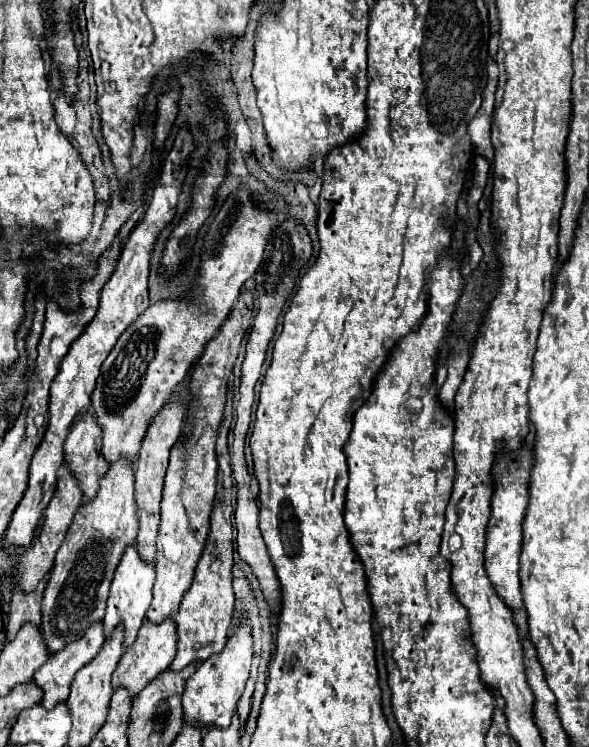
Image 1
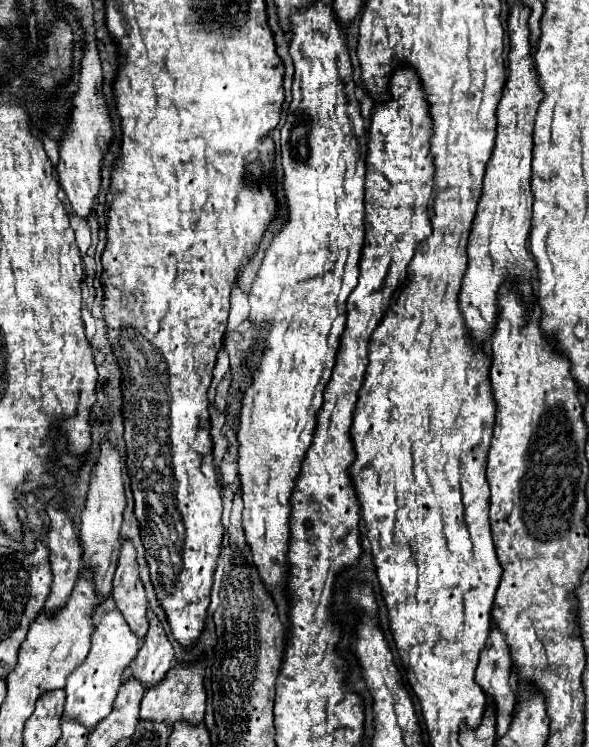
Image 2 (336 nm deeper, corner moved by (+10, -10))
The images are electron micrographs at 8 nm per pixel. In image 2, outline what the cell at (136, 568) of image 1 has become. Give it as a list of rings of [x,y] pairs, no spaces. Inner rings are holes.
[[[114,608],[100,616],[98,626],[92,634],[92,648],[88,658],[82,666],[78,666],[64,686],[66,690],[66,706],[64,706],[64,718],[72,718],[88,726],[90,730],[112,712],[114,698],[118,694],[118,686],[122,682],[122,672],[130,664],[130,660],[136,656],[140,648],[140,640],[134,632],[130,632],[128,622],[124,616],[120,616],[120,610]]]

